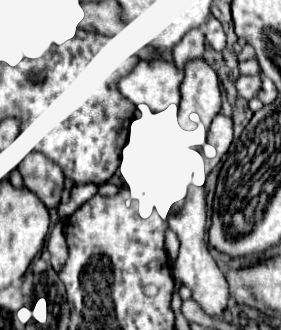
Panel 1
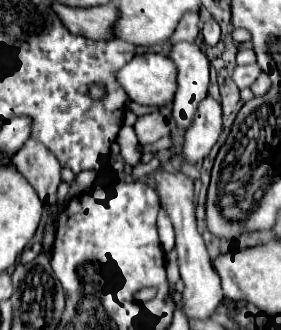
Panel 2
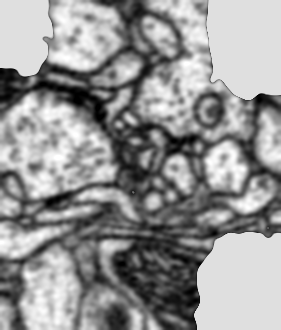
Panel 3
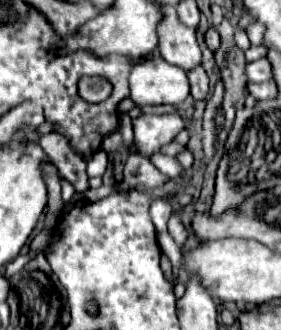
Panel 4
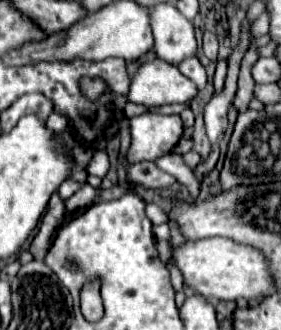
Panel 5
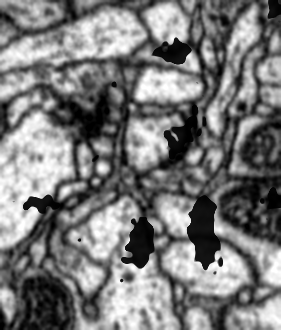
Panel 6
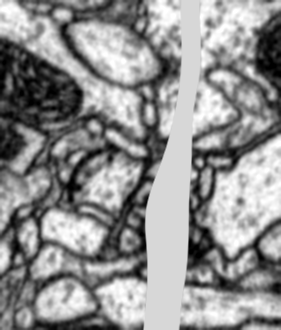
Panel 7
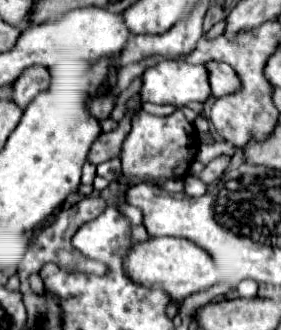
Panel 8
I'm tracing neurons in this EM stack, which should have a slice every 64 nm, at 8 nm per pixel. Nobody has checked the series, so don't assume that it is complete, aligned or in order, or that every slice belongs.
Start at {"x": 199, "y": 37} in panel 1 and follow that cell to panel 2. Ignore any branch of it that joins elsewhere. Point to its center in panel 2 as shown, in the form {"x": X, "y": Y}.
{"x": 188, "y": 29}

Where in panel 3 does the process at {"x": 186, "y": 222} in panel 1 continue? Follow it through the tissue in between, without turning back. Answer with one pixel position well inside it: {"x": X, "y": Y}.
{"x": 7, "y": 241}

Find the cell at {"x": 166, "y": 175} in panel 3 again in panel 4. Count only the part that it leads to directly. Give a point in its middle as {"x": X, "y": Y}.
{"x": 151, "y": 133}

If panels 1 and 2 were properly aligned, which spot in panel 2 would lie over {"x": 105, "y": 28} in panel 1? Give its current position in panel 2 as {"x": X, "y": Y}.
{"x": 111, "y": 36}

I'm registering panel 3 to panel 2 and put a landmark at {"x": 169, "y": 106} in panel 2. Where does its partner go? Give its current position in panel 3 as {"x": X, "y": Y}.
{"x": 203, "y": 185}

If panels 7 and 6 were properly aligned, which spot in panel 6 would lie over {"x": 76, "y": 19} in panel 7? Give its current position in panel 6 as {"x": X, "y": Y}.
{"x": 234, "y": 288}

